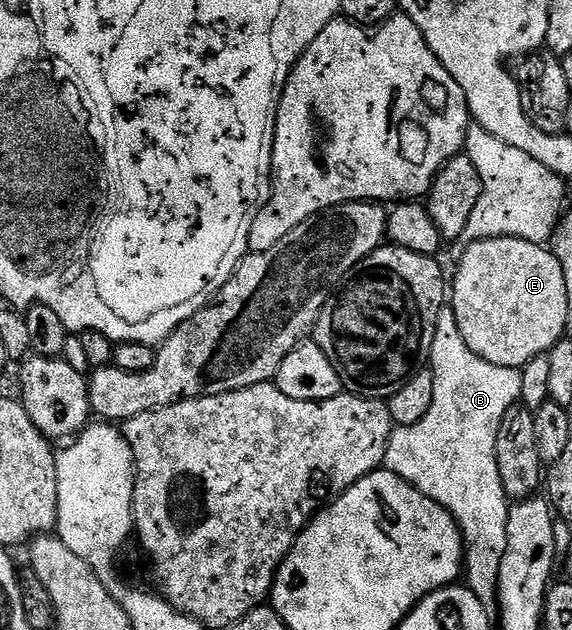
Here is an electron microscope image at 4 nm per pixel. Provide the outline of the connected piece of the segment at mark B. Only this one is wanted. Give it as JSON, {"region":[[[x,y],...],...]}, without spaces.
{"region":[[[446,306],[438,314],[438,326],[434,330],[430,371],[434,378],[434,402],[430,405],[426,418],[422,418],[422,422],[405,428],[393,427],[384,464],[387,471],[398,474],[406,482],[410,482],[418,491],[426,494],[426,498],[437,500],[455,518],[456,525],[464,535],[462,572],[466,577],[466,586],[482,602],[485,610],[492,614],[498,608],[496,583],[502,554],[506,550],[506,522],[510,507],[509,498],[502,486],[502,478],[498,474],[496,443],[498,426],[502,426],[506,410],[517,407],[520,398],[520,369],[494,366],[486,362],[486,358],[474,354],[474,350],[466,346],[462,330],[458,330],[458,318],[454,318],[454,310]]]}

